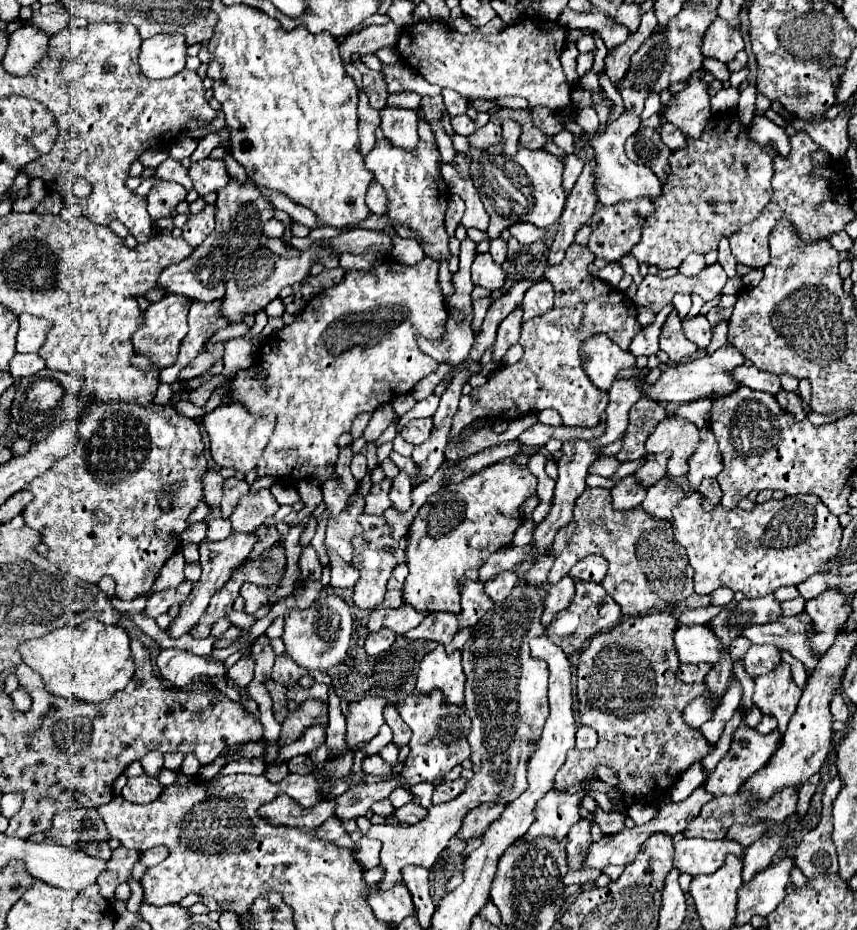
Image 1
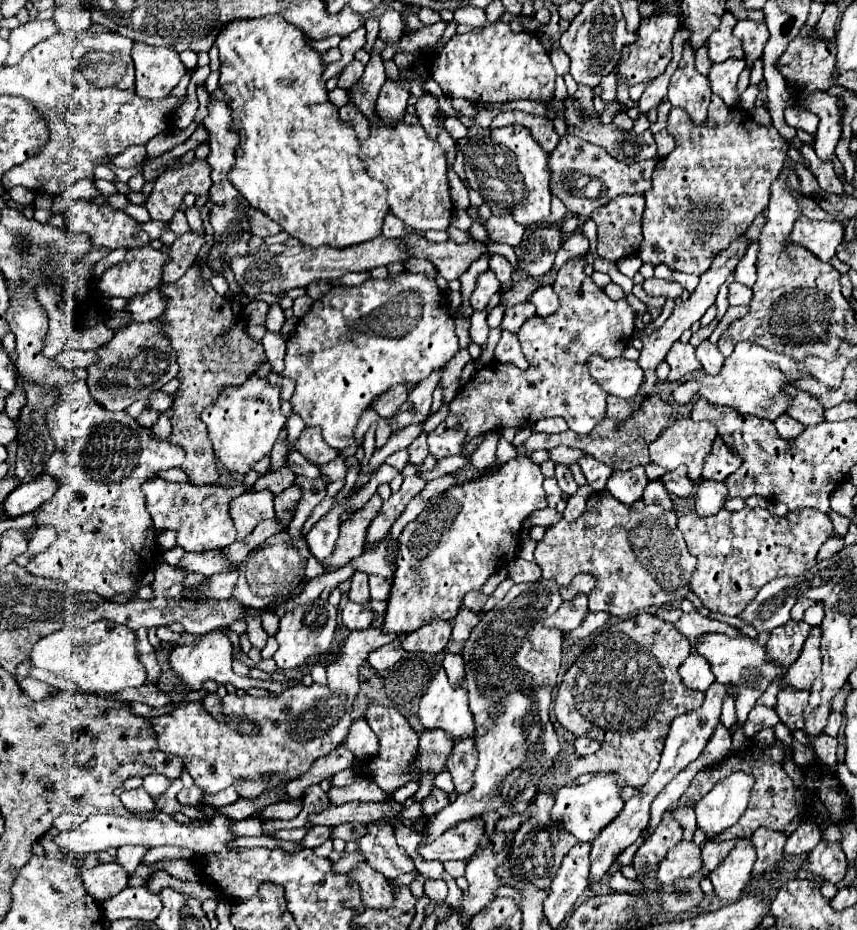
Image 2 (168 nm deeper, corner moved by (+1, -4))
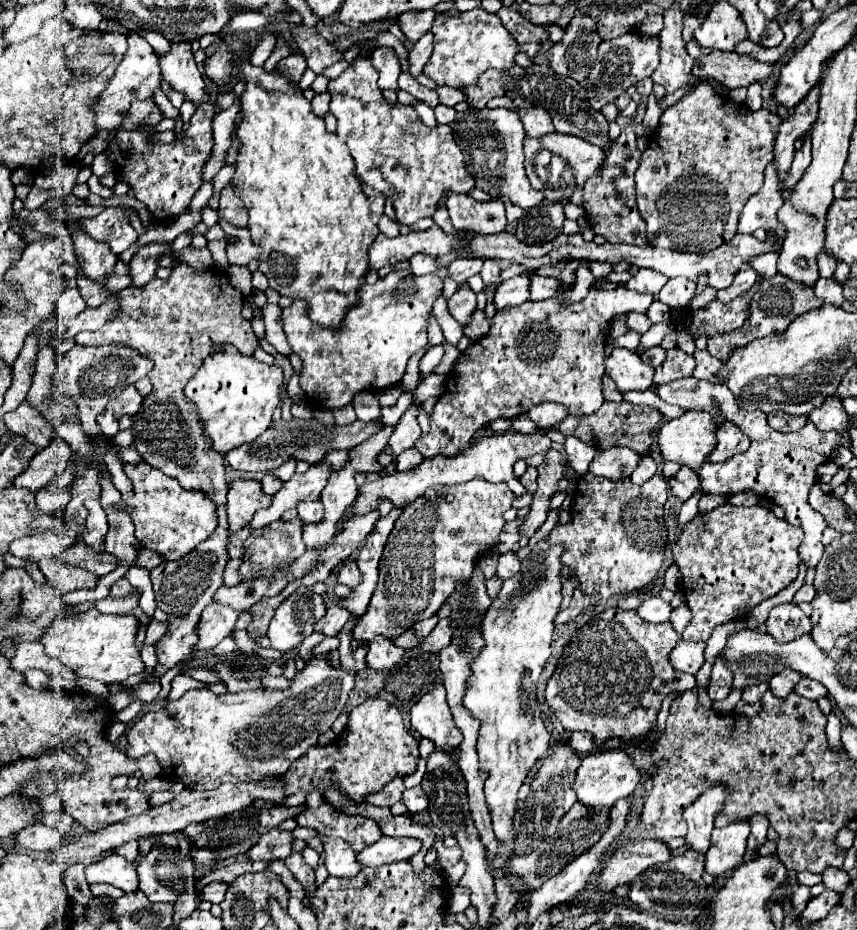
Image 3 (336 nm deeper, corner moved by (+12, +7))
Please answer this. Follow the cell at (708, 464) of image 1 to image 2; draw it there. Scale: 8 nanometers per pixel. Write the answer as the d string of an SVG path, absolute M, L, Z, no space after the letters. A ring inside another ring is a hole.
M721 438L715 440L711 454L705 460L703 466L703 478L705 480L717 480L723 482L729 474L733 474L741 466L741 458L735 450L731 450Z

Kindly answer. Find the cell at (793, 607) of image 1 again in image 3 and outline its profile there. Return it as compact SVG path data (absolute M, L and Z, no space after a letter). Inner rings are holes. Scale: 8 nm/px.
M794 603L776 605L766 619L766 631L776 641L788 643L800 635L810 633L810 619Z

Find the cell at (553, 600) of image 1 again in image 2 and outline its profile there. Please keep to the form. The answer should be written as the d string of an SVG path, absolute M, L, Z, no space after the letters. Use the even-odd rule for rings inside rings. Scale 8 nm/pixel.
M581 594L571 604L563 604L553 616L549 616L545 620L545 624L555 626L561 632L569 632L569 630L575 630L577 626L581 626L585 616L587 616L587 596Z

